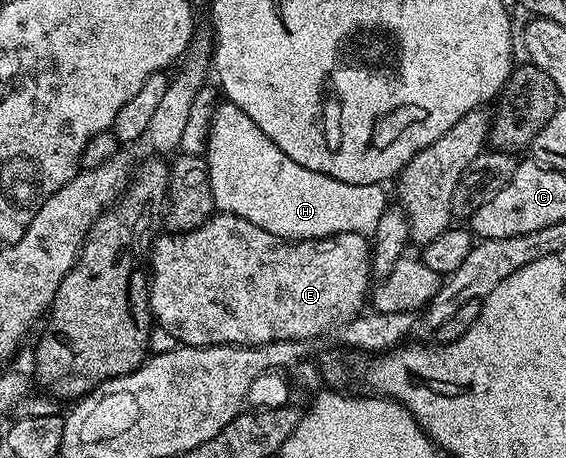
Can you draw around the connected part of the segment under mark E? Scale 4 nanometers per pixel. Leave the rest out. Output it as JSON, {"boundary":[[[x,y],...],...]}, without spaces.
{"boundary":[[[216,214],[210,216],[201,226],[188,232],[179,230],[176,236],[159,236],[151,248],[151,312],[155,315],[154,323],[158,327],[169,330],[173,338],[188,348],[211,348],[215,344],[234,344],[236,346],[254,346],[256,344],[271,344],[274,340],[305,340],[314,341],[314,336],[323,332],[323,324],[338,326],[354,317],[355,300],[368,295],[369,284],[372,279],[371,255],[372,245],[368,237],[361,234],[346,232],[333,234],[316,240],[283,240],[280,236],[269,234],[269,230],[261,230],[261,226],[253,226],[253,222],[245,222],[245,218]]]}

